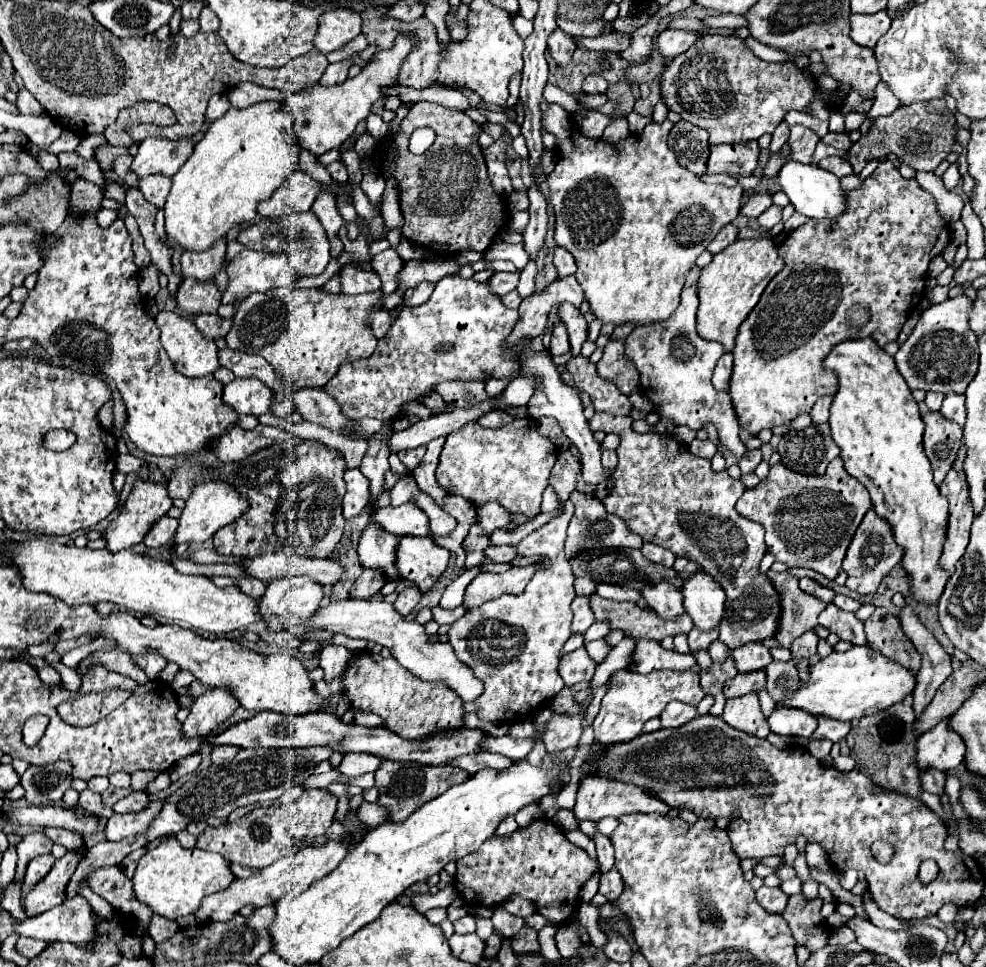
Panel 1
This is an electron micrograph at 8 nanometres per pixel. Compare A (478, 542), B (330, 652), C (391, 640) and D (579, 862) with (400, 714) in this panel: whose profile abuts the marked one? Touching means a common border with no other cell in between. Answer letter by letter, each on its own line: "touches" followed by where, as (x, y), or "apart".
A: apart
B: touches (348, 663)
C: touches (427, 681)
D: apart

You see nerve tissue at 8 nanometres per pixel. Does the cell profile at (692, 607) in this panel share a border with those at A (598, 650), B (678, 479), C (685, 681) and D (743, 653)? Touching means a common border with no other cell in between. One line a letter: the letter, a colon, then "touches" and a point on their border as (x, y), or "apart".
A: apart
B: touches (721, 588)
C: apart
D: apart

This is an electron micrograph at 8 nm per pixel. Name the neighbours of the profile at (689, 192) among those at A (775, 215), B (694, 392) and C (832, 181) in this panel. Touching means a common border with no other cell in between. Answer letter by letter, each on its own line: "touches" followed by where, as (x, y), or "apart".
A: apart
B: touches (669, 317)
C: apart

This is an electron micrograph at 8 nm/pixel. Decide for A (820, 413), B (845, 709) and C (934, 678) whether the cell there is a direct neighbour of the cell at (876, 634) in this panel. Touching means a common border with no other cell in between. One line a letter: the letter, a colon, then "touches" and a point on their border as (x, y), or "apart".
A: apart
B: touches (891, 660)
C: touches (911, 642)

